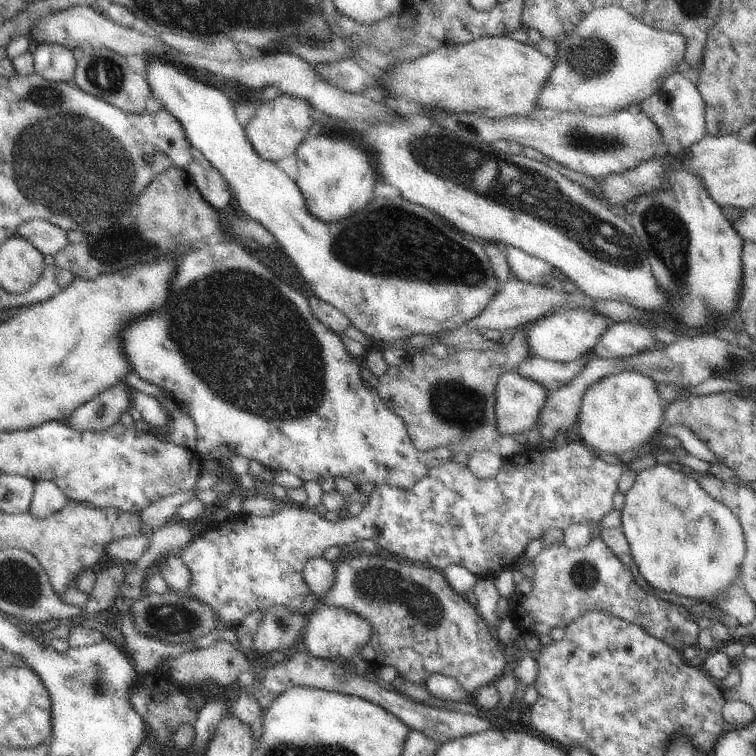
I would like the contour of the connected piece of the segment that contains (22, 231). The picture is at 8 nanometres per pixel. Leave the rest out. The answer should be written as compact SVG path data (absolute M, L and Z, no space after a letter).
M43 219L22 224L15 236L27 239L44 257L54 257L69 244L66 231Z

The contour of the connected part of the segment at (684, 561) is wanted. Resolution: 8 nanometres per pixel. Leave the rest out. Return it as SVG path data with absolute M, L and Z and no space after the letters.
M656 465L653 468L644 470L644 472L640 472L640 474L636 474L636 478L631 479L631 482L632 486L630 486L625 495L626 504L624 504L624 509L621 511L621 528L629 545L631 558L636 563L642 578L646 581L645 585L667 593L709 603L716 601L719 595L730 594L733 590L737 590L741 576L741 565L746 555L746 544L742 526L739 524L735 514L732 513L732 510L722 504L722 502L712 498L708 492L705 492L700 487L699 482L694 478L691 478L688 474L684 474L684 472L672 465Z

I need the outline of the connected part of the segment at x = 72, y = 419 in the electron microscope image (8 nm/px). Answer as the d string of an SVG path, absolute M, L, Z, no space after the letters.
M122 382L105 389L81 405L67 420L75 429L103 431L120 423L122 412L128 412L132 389Z

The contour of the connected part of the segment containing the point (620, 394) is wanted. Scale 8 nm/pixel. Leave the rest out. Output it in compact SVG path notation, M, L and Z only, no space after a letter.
M623 371L602 378L584 394L575 438L594 452L619 457L650 442L664 420L662 400L655 384L652 378L635 371Z

